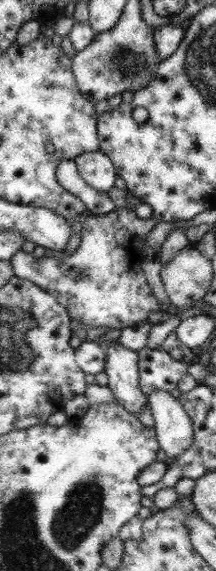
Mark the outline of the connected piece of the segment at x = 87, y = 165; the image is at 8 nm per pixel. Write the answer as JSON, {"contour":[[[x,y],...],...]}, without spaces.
{"contour":[[[100,151],[81,153],[74,159],[78,175],[93,189],[107,192],[116,179],[113,163]]]}

